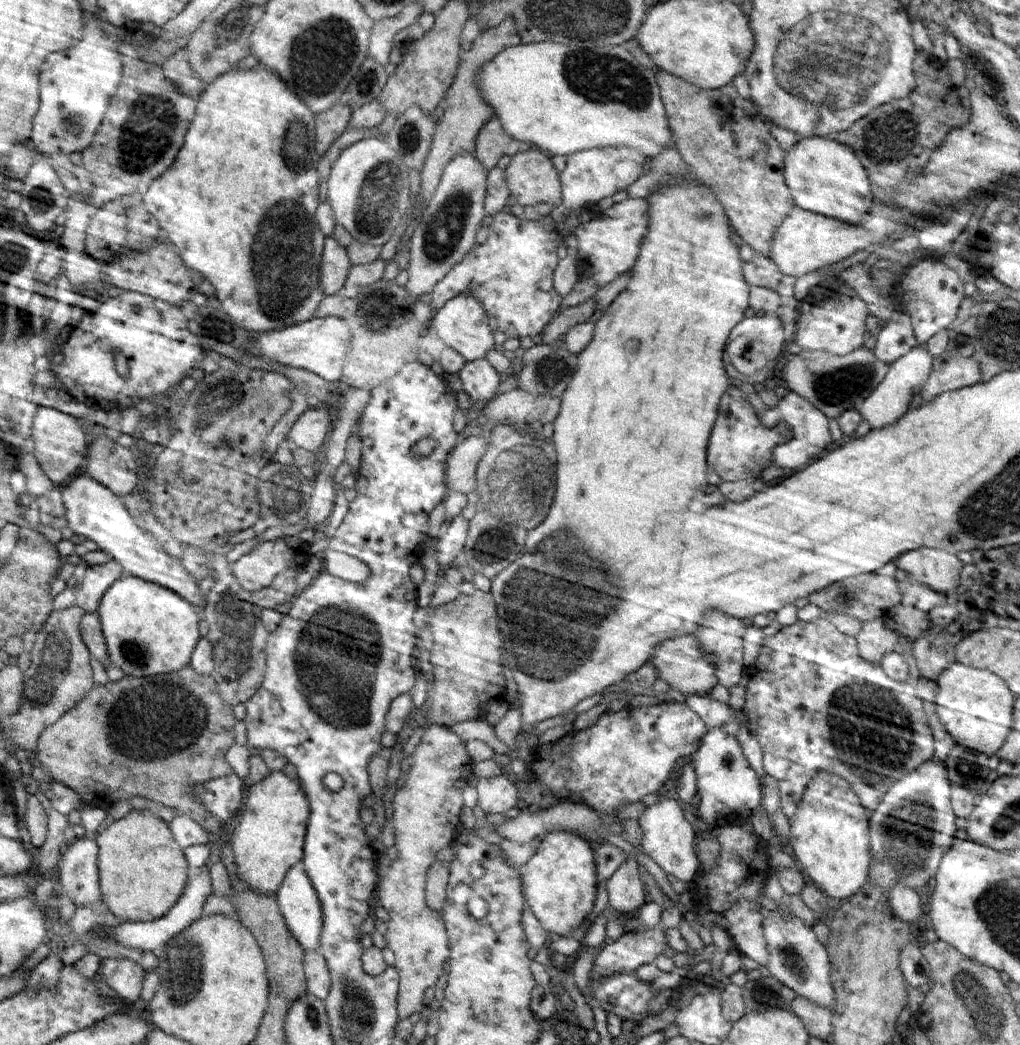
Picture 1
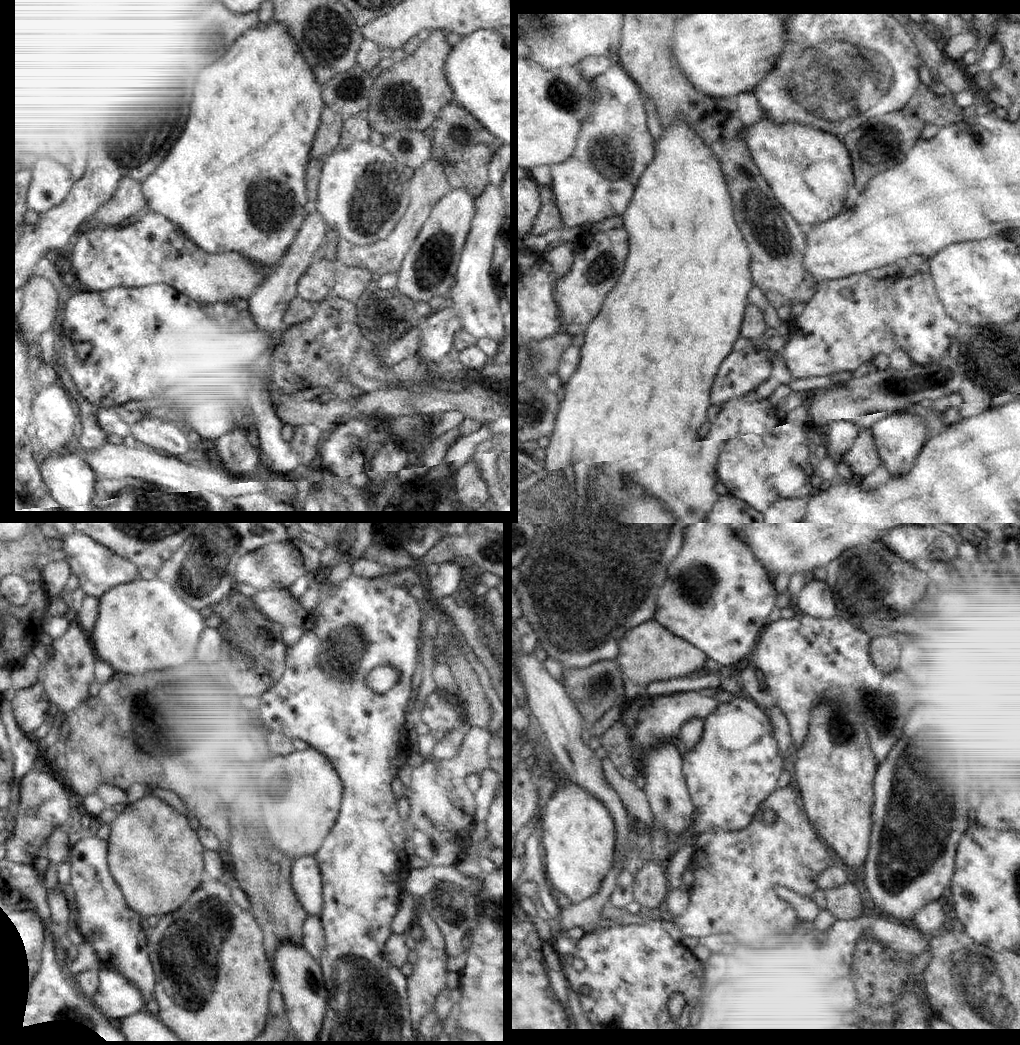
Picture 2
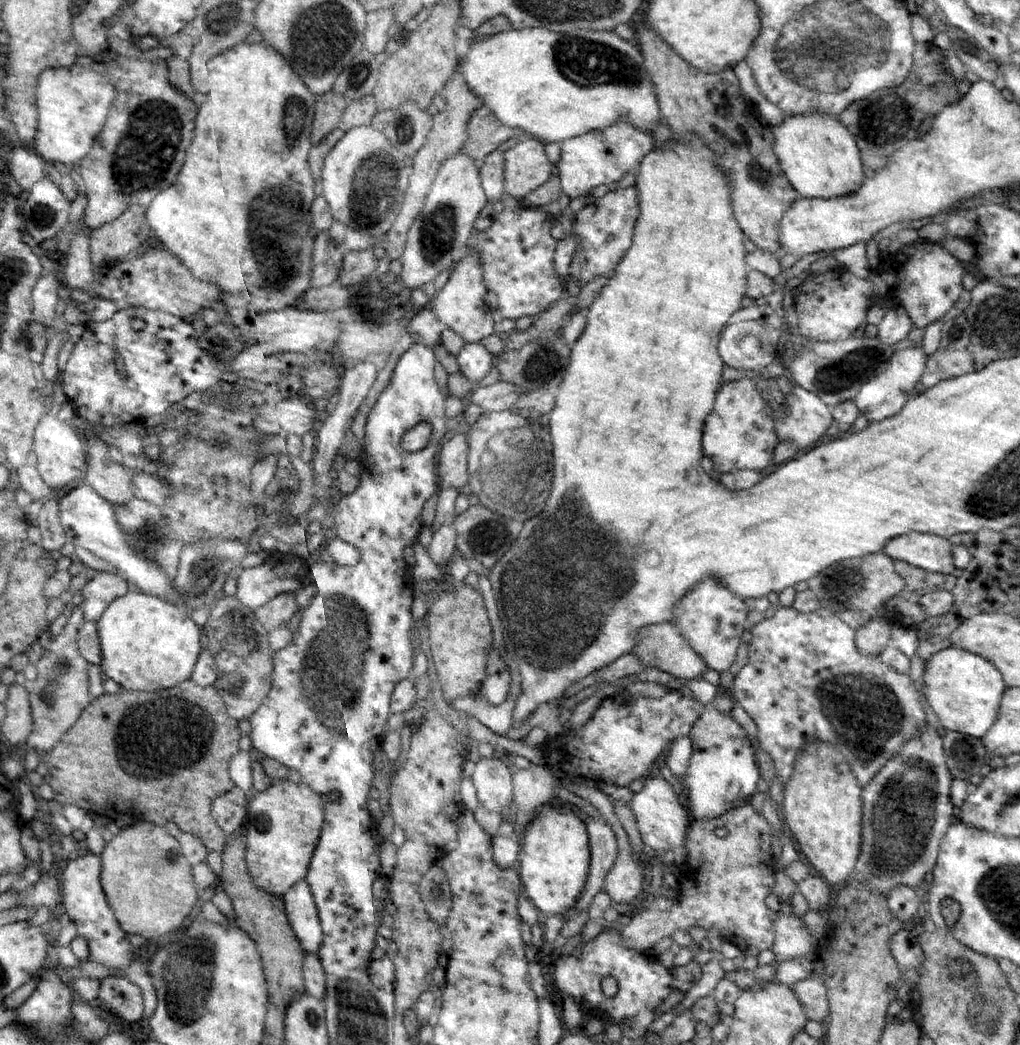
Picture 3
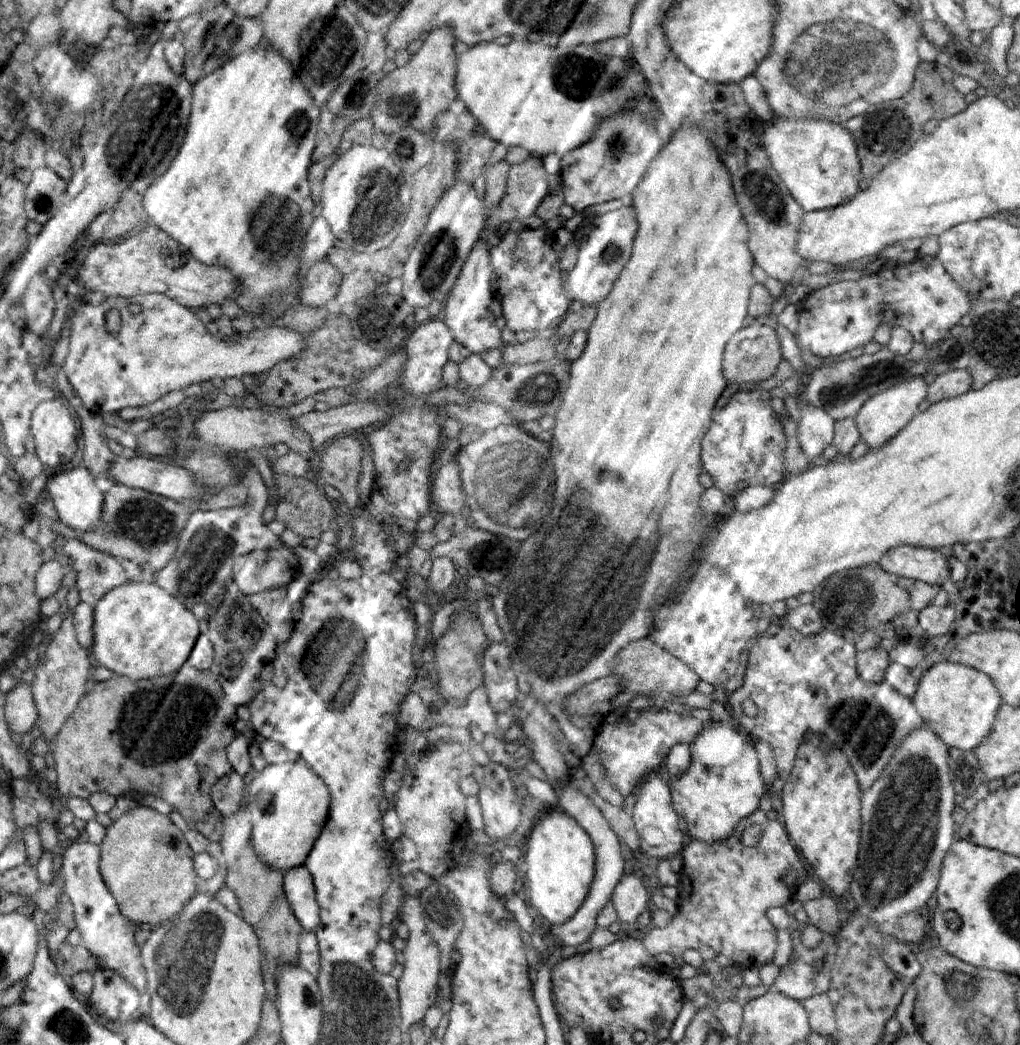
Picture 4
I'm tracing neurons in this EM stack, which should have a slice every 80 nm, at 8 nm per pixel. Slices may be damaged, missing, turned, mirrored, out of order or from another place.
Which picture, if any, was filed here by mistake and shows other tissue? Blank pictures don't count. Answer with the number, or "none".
none

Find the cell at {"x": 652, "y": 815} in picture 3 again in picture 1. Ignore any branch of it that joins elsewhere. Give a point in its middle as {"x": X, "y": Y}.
{"x": 668, "y": 839}

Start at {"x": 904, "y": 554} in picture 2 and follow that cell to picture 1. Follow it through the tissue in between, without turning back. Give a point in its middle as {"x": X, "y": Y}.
{"x": 940, "y": 570}

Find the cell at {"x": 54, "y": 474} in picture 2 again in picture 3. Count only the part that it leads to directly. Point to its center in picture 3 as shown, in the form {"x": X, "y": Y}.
{"x": 89, "y": 521}

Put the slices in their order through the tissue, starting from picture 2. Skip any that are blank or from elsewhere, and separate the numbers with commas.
2, 4, 3, 1

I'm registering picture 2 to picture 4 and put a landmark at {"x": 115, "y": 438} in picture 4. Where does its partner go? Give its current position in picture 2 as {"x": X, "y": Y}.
{"x": 115, "y": 428}

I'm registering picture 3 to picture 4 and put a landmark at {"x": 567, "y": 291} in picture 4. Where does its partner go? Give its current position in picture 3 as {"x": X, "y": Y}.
{"x": 564, "y": 277}

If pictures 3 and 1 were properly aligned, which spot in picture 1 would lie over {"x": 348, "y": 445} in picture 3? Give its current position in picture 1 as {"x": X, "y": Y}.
{"x": 351, "y": 459}

